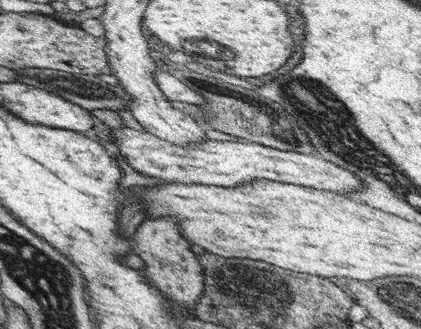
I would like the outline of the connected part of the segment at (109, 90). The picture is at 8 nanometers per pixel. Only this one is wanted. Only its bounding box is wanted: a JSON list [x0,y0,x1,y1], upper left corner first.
[14,68,130,112]

